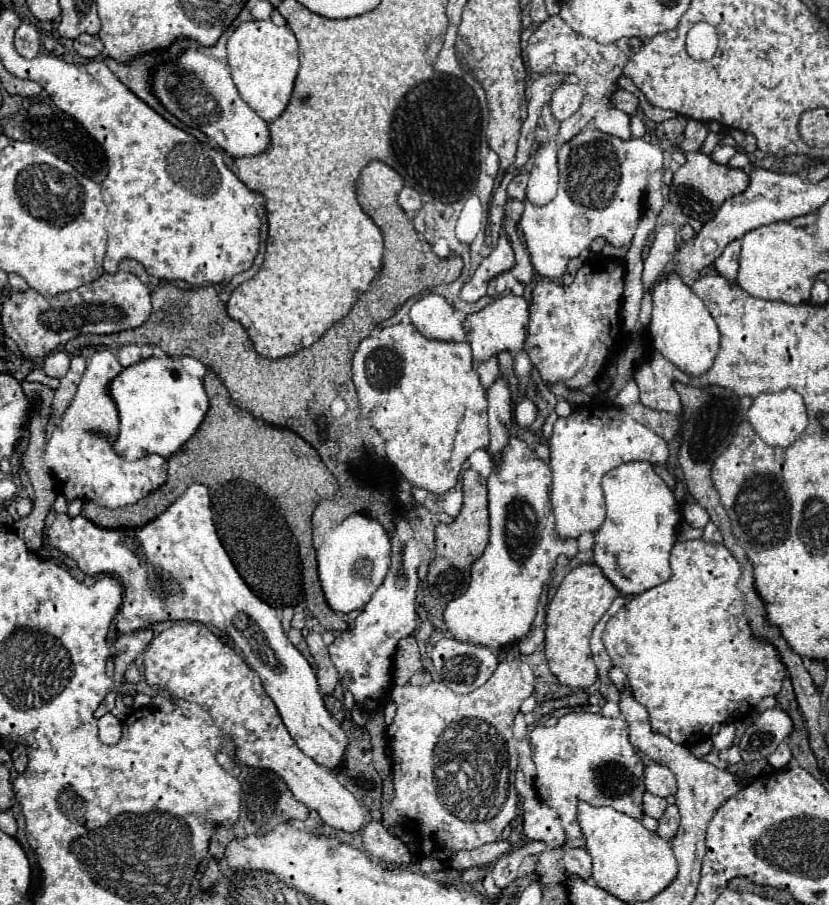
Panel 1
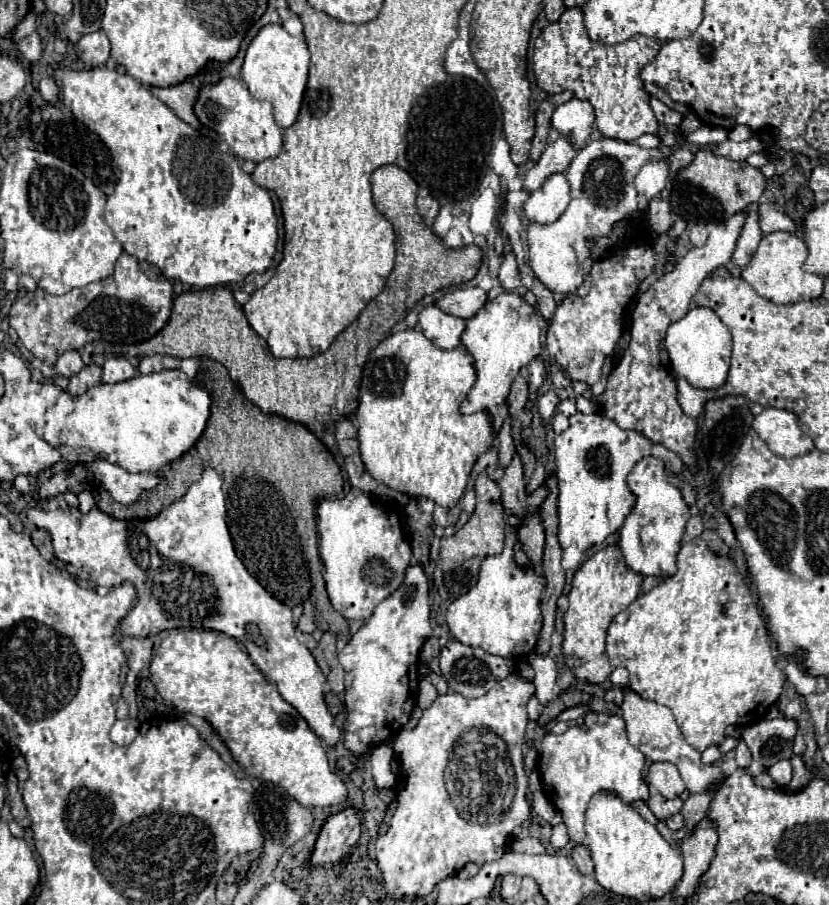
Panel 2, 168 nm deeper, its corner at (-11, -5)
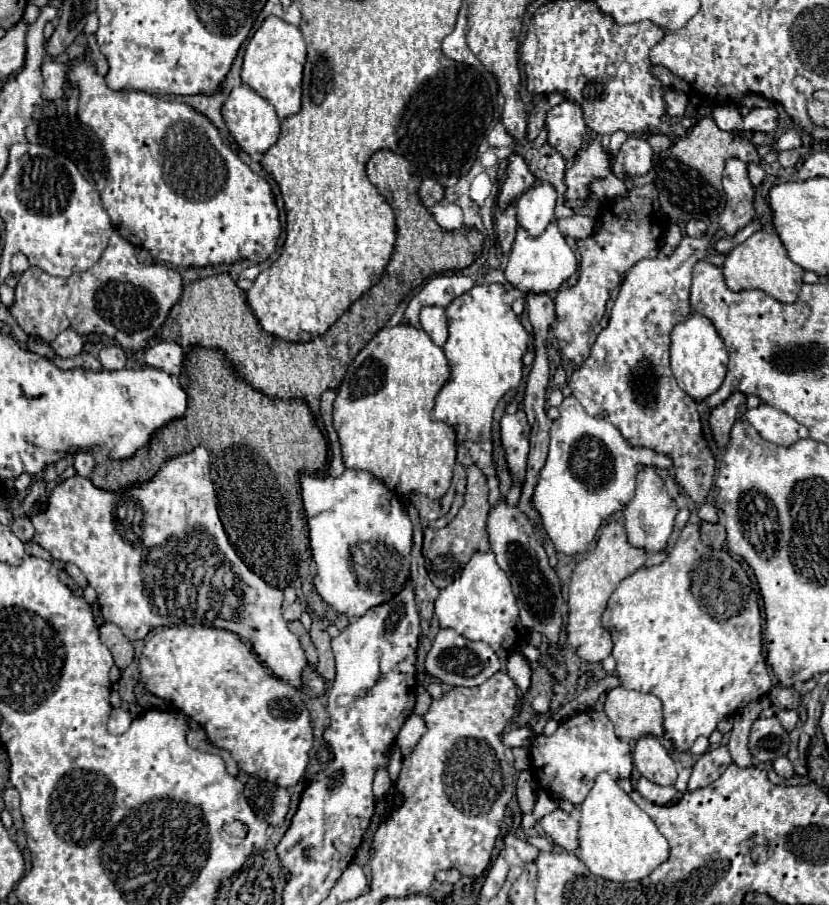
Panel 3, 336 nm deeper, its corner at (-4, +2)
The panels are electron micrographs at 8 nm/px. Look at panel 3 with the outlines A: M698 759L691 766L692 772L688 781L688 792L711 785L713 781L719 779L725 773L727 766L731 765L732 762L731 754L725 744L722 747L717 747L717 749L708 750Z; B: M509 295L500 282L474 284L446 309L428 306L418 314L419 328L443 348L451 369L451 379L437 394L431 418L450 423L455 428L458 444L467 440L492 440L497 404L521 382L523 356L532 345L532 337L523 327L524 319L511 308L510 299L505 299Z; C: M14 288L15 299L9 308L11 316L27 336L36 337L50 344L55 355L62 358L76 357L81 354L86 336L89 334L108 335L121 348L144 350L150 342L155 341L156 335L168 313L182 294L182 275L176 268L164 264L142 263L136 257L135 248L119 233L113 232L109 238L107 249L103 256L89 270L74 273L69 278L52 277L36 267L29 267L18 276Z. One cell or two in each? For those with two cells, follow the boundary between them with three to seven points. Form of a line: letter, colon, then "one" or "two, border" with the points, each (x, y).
A: one
B: two, border (445, 309), (448, 323), (447, 338), (442, 345), (443, 347)
C: two, border (85, 337), (70, 327), (66, 328), (50, 344)

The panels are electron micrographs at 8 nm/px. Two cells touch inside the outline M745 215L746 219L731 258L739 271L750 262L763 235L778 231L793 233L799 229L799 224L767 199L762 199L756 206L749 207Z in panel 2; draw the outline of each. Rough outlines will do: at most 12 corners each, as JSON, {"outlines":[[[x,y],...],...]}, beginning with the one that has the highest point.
{"outlines":[[[762,199],[756,207],[763,235],[793,233],[799,224]],[[757,207],[746,219],[731,261],[739,271],[750,262],[763,237]]]}

